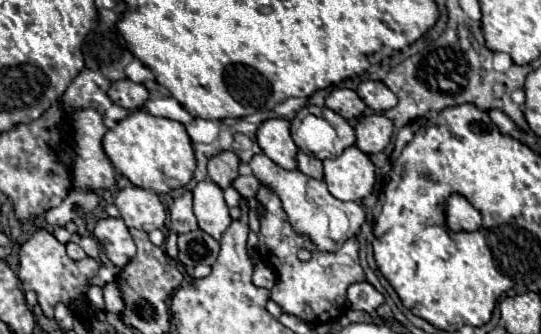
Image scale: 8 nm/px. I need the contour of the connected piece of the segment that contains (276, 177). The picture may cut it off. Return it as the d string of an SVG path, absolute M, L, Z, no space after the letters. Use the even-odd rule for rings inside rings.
M264 154L254 156L252 162L250 162L250 166L252 166L252 170L254 170L254 176L256 176L262 184L268 184L268 186L280 196L280 200L282 200L282 204L284 204L284 210L286 210L286 214L288 214L288 220L290 220L292 228L294 228L296 232L300 232L300 234L308 234L308 236L316 242L316 246L318 246L320 250L334 252L334 250L338 250L348 238L352 238L352 236L356 236L356 234L360 232L360 228L362 228L362 224L364 224L364 220L366 220L364 208L362 208L358 202L342 202L342 200L332 198L332 194L328 194L328 190L326 190L326 182L308 178L306 174L302 174L302 172L298 172L298 170L288 172L288 170L276 166L276 164L274 164L270 158L266 158ZM330 206L340 208L340 210L346 214L348 222L350 222L348 232L342 234L342 236L332 236L332 234L330 234L332 226L330 226L330 216L326 214L326 210L328 210Z

